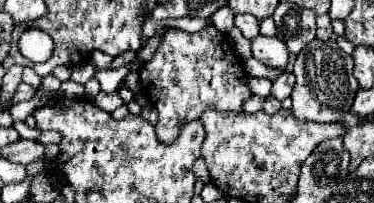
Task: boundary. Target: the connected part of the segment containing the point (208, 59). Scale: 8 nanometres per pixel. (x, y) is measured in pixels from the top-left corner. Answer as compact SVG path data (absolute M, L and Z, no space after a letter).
M214 25L204 27L200 33L168 29L154 57L142 65L142 73L142 89L160 115L156 135L164 143L172 143L178 137L180 121L190 123L194 119L200 119L206 107L240 113L242 103L252 95L246 85L242 61L234 55L228 37Z

